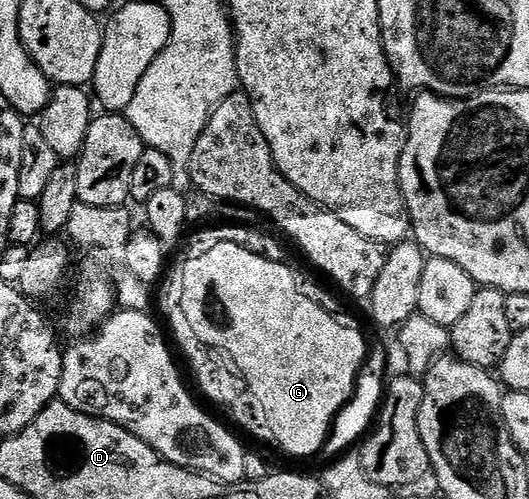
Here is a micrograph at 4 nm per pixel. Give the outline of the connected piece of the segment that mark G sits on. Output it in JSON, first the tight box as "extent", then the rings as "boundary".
{"extent":[184,242,367,458],"boundary":[[[220,242],[218,246],[210,246],[202,254],[190,257],[184,265],[187,268],[185,273],[185,311],[188,313],[193,328],[197,330],[197,334],[200,334],[201,338],[205,338],[205,341],[213,342],[215,346],[225,346],[225,350],[230,350],[233,358],[237,358],[237,362],[241,362],[241,370],[245,370],[245,374],[249,374],[249,382],[253,382],[253,390],[257,390],[261,402],[265,402],[265,407],[271,411],[273,430],[277,430],[277,438],[281,438],[280,449],[284,453],[294,454],[297,458],[309,458],[312,454],[317,453],[320,455],[337,414],[353,395],[357,375],[366,360],[367,345],[365,346],[365,338],[361,335],[356,320],[323,287],[316,286],[311,279],[304,278],[299,271],[292,270],[292,265],[275,264],[271,260],[263,260],[263,256],[255,256],[255,252],[247,252],[247,248],[239,248],[239,244]]]}

